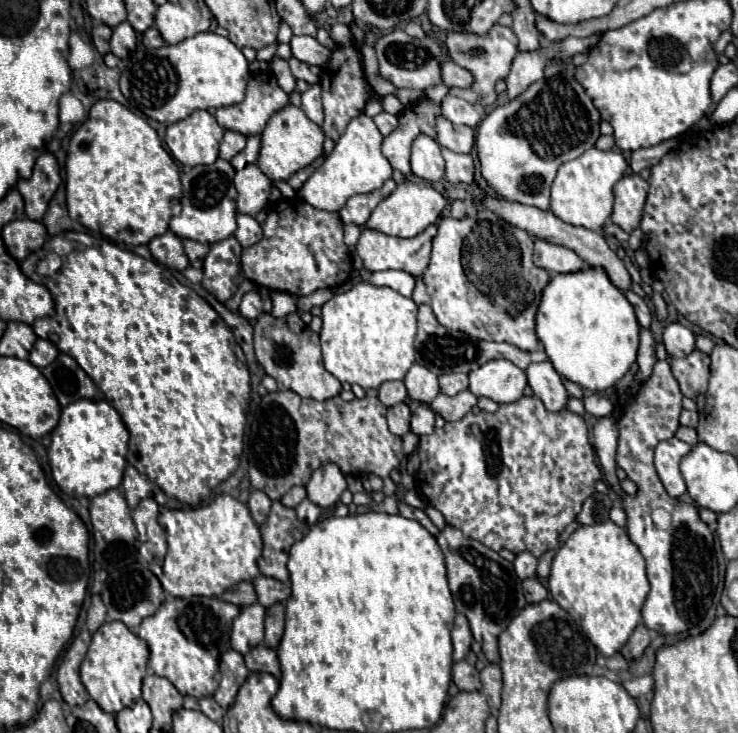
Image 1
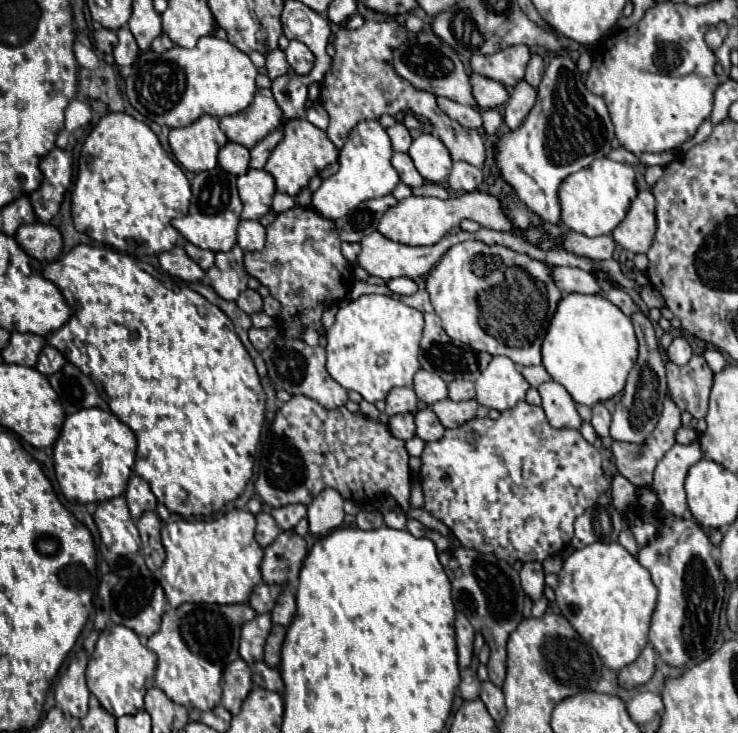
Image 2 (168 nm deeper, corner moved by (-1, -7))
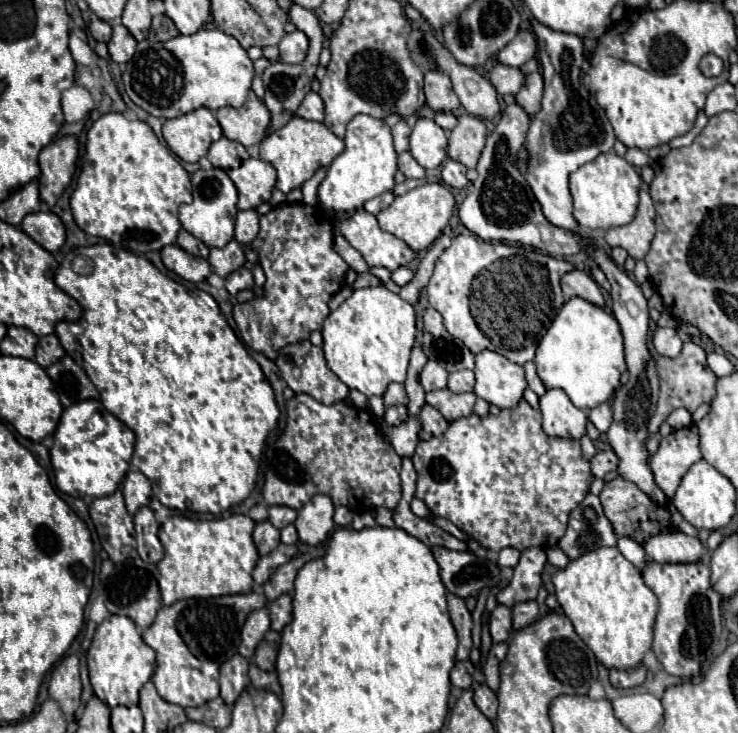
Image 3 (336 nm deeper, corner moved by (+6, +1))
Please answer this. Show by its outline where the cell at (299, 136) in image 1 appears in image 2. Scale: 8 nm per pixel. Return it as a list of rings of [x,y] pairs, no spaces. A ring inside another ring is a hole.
[[[292,118],[292,120],[286,120],[284,138],[280,140],[280,144],[270,154],[264,170],[274,176],[278,192],[286,192],[286,194],[294,196],[300,192],[300,188],[304,188],[310,182],[312,176],[316,176],[320,170],[324,170],[328,164],[332,164],[336,160],[338,160],[338,150],[326,138],[324,130],[312,126],[304,118]]]

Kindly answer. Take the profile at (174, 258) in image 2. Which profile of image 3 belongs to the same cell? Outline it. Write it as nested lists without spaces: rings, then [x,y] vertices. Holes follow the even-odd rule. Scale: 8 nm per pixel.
[[[177,244],[165,246],[161,250],[161,258],[167,270],[179,274],[183,280],[189,280],[189,282],[203,282],[213,272],[211,264],[205,258],[187,254],[185,250],[179,250]]]

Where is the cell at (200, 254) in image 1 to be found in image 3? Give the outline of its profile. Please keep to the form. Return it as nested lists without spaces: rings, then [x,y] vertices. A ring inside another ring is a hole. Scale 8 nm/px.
[[[179,230],[177,246],[181,246],[183,250],[187,250],[189,254],[195,254],[199,258],[207,258],[209,256],[209,248],[201,240],[197,240],[195,236],[191,236],[187,230]]]

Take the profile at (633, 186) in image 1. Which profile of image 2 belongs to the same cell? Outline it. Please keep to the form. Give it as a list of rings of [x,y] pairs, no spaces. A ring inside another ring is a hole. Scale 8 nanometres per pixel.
[[[642,190],[632,200],[624,220],[616,226],[612,236],[622,248],[638,254],[648,250],[654,238],[654,230],[656,230],[654,196],[650,190]]]

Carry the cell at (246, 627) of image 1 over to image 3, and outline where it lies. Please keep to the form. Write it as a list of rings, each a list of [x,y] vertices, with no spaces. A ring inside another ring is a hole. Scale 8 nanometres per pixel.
[[[259,608],[253,610],[241,630],[241,648],[239,654],[245,658],[253,658],[255,654],[255,646],[261,642],[261,638],[265,636],[265,632],[271,626],[271,618],[269,618],[269,610],[267,608]]]

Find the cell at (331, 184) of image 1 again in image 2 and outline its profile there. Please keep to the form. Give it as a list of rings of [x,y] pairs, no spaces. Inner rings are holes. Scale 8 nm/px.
[[[362,120],[350,130],[346,144],[340,150],[340,170],[330,178],[322,180],[320,188],[312,194],[312,208],[330,220],[346,216],[364,200],[386,196],[400,182],[398,172],[390,164],[392,146],[386,130],[376,120]]]

